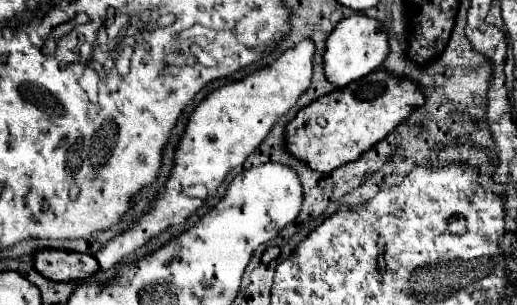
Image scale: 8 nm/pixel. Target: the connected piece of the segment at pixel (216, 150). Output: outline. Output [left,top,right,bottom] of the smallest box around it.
[95,40,315,270]

